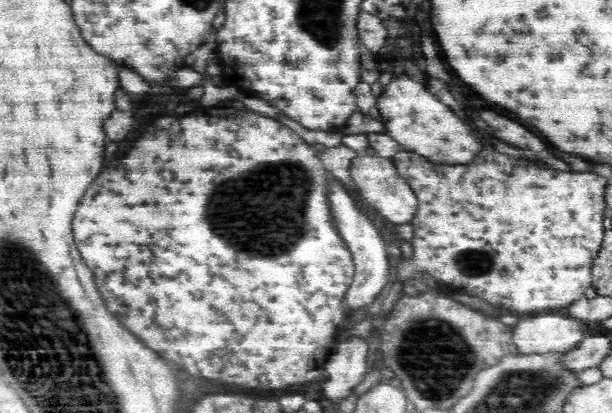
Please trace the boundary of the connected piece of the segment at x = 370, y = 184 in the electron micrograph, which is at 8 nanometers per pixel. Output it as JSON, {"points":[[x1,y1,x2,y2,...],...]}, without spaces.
{"points":[[364,153,359,154,352,160,349,172,351,173,351,178,358,186,360,196,372,208,375,208,381,217,391,221,391,223,395,223,395,225,410,224,414,220,419,205,417,197,414,195,407,180,403,180,399,176,389,158,381,158,377,155,370,157]]}

